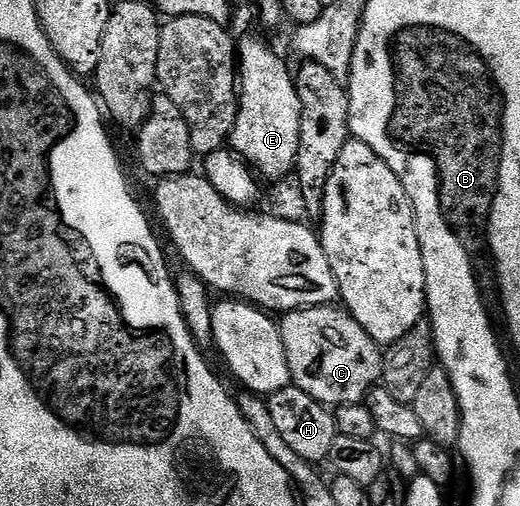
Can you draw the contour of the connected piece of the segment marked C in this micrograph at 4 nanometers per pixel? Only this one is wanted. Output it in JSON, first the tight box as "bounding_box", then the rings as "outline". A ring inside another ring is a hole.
{"bounding_box":[281,305,385,409],"outline":[[[339,305],[304,307],[282,316],[281,330],[294,386],[318,403],[334,409],[349,403],[362,404],[385,370],[380,344]]]}

